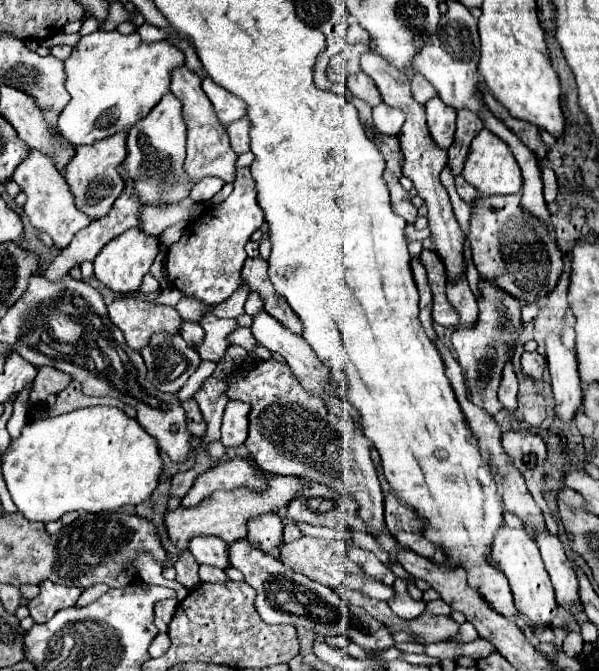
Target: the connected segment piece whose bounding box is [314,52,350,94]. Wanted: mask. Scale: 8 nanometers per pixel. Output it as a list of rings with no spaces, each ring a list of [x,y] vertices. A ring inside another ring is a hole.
[[[322,52],[316,60],[316,68],[314,68],[314,80],[316,80],[316,86],[322,88],[322,90],[330,90],[330,92],[336,92],[336,94],[348,94],[350,90],[346,86],[340,86],[340,84],[334,84],[326,78],[326,52]]]

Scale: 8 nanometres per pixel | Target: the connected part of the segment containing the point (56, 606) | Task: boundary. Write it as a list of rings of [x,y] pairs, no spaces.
[[[44,580],[40,582],[40,594],[28,602],[30,616],[36,622],[48,622],[54,616],[54,612],[74,606],[78,596],[80,590],[74,586],[60,586],[50,580]]]

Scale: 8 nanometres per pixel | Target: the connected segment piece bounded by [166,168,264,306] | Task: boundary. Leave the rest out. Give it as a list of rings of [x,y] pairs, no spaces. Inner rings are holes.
[[[240,168],[234,180],[234,192],[214,207],[206,208],[192,220],[182,232],[180,240],[170,246],[166,256],[166,272],[170,282],[190,298],[200,300],[206,306],[216,306],[232,296],[232,292],[242,284],[240,270],[246,260],[244,246],[252,232],[264,222],[264,212],[256,204],[254,180],[248,168]]]

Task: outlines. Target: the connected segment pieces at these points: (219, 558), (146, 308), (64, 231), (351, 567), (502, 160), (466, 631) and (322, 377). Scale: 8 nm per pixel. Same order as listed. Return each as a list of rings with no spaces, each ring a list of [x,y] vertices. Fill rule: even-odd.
[[[198,536],[190,540],[188,550],[192,552],[198,564],[212,564],[218,568],[228,566],[228,544],[224,540],[218,540],[214,536]]]
[[[118,298],[108,306],[108,314],[132,350],[144,348],[154,332],[180,332],[182,322],[174,308],[154,306],[140,298]]]
[[[30,150],[30,154],[26,156],[26,160],[16,168],[12,180],[22,186],[22,190],[28,196],[28,202],[24,206],[24,212],[30,220],[30,224],[38,230],[38,232],[46,232],[54,246],[58,250],[66,248],[70,244],[70,240],[74,238],[74,234],[80,228],[86,228],[86,224],[90,224],[90,218],[84,216],[72,202],[72,194],[68,192],[66,180],[62,178],[62,174],[56,170],[54,160],[50,160],[50,156],[38,152],[38,150]]]
[[[302,536],[296,542],[282,546],[282,562],[326,586],[342,584],[348,572],[366,576],[356,564],[346,558],[346,540],[322,540]]]
[[[490,130],[478,132],[478,136],[472,140],[462,176],[470,186],[474,186],[480,192],[480,196],[516,194],[522,190],[522,174],[520,174],[518,162],[514,160],[514,154],[510,152],[508,144],[498,136],[494,136]]]
[[[464,622],[460,626],[460,630],[458,630],[458,634],[454,636],[454,640],[458,640],[458,642],[472,642],[476,638],[478,638],[478,632],[476,632],[476,628],[470,622]]]
[[[264,310],[254,318],[252,334],[254,334],[254,338],[258,340],[258,344],[262,344],[264,348],[268,348],[270,352],[278,352],[280,356],[284,356],[284,360],[288,362],[290,370],[292,370],[294,376],[300,380],[300,384],[302,384],[302,388],[304,388],[306,392],[316,394],[316,396],[318,396],[318,394],[328,394],[328,396],[332,396],[332,394],[328,392],[328,386],[326,386],[326,380],[328,380],[326,368],[324,368],[322,364],[318,364],[318,358],[314,356],[312,348],[310,348],[308,344],[304,344],[302,338],[298,338],[296,334],[292,334],[288,328],[284,328],[278,320],[274,320],[272,316],[268,316]]]

